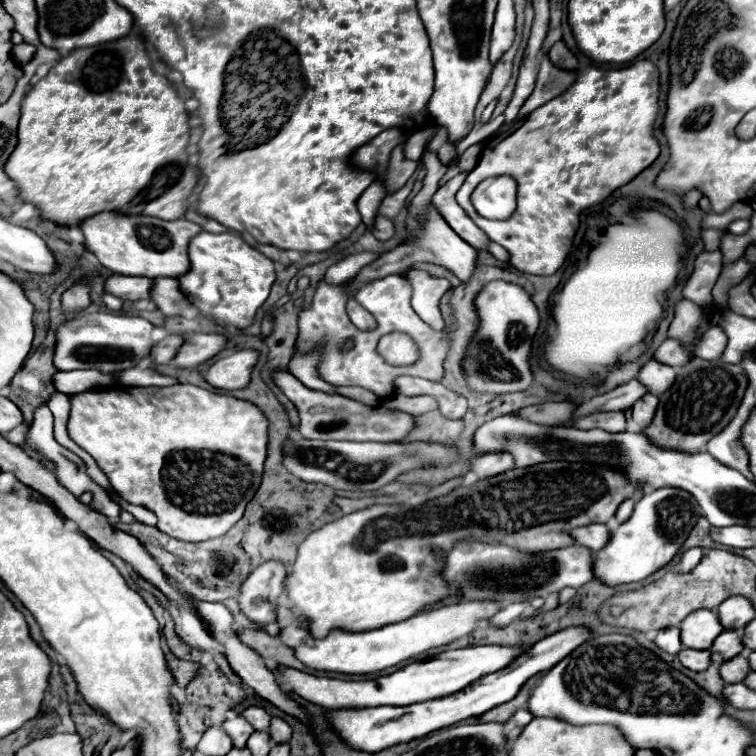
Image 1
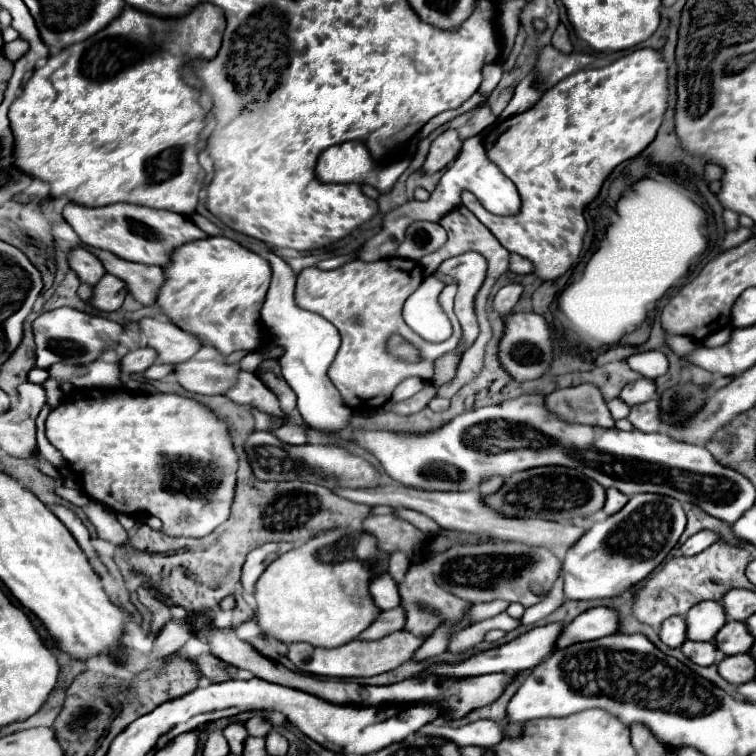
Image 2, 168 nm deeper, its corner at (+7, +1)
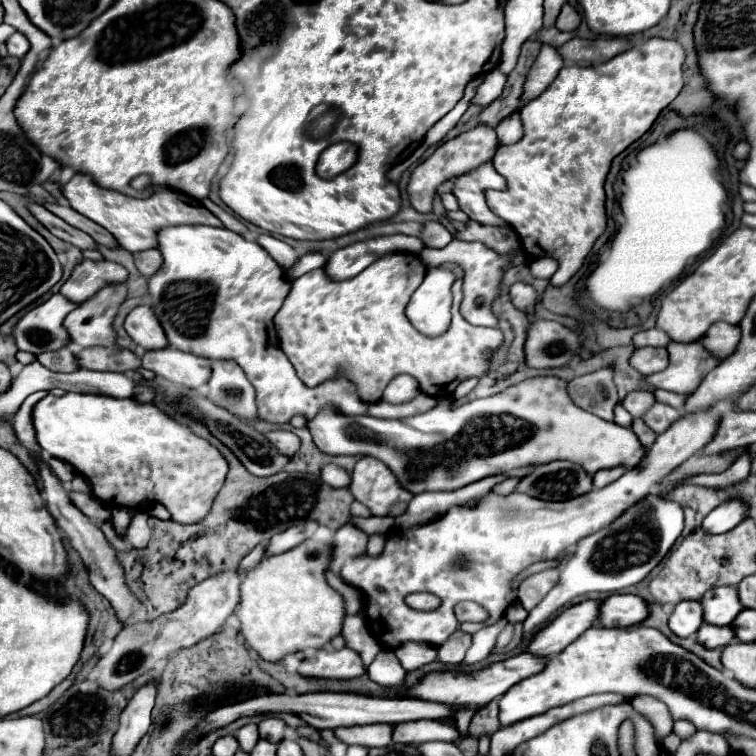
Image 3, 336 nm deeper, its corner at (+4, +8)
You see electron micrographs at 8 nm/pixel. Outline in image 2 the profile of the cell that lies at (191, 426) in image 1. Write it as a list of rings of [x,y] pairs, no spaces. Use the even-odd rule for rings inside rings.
[[[91,388],[91,390],[75,390],[73,394],[65,396],[65,400],[61,402],[59,408],[51,410],[47,422],[47,440],[63,454],[63,458],[67,460],[67,464],[79,474],[81,482],[83,482],[83,492],[93,498],[103,502],[105,506],[109,506],[111,510],[117,510],[119,514],[151,514],[157,516],[163,522],[163,532],[169,536],[183,536],[183,538],[203,538],[207,534],[211,534],[219,524],[223,524],[229,516],[231,516],[231,504],[235,498],[235,482],[237,482],[237,466],[239,466],[239,456],[233,448],[233,436],[229,432],[227,422],[215,414],[209,406],[187,398],[187,396],[179,396],[179,394],[163,394],[163,392],[155,392],[155,394],[135,394],[129,392],[125,388]]]

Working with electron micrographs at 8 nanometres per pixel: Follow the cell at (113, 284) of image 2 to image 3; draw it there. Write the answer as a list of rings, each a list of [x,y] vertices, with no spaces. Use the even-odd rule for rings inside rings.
[[[80,261],[72,275],[62,283],[60,295],[64,295],[72,303],[82,303],[90,295],[94,295],[100,287],[110,283],[122,283],[128,277],[128,271],[114,261]]]

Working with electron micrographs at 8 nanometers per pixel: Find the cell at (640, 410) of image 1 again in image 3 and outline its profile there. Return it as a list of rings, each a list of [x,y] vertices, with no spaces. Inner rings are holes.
[[[654,403],[652,409],[642,417],[644,423],[656,433],[664,433],[672,423],[676,423],[676,419],[680,419],[680,411],[670,407],[670,405],[664,405],[664,403]]]

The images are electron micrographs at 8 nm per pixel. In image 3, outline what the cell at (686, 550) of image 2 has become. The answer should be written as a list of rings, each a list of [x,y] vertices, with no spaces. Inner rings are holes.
[[[730,499],[728,503],[722,503],[712,513],[708,513],[702,527],[712,535],[726,533],[734,529],[738,523],[742,523],[746,519],[746,513],[748,513],[748,507],[744,507],[744,503],[740,503],[738,499]]]

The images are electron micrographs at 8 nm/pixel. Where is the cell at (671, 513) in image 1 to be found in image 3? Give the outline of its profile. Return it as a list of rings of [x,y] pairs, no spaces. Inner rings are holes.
[[[650,495],[638,505],[632,505],[608,527],[584,537],[574,547],[574,555],[566,561],[560,571],[560,583],[534,607],[524,625],[524,633],[534,633],[572,597],[590,591],[620,591],[624,587],[640,583],[670,551],[674,541],[680,537],[684,527],[682,507],[662,495]]]

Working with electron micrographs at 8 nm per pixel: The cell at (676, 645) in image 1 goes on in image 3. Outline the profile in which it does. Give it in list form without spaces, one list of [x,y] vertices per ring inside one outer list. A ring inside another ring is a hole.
[[[682,601],[682,603],[678,603],[672,617],[670,617],[670,629],[678,637],[694,635],[700,629],[702,623],[704,623],[704,611],[700,607],[700,601]]]

